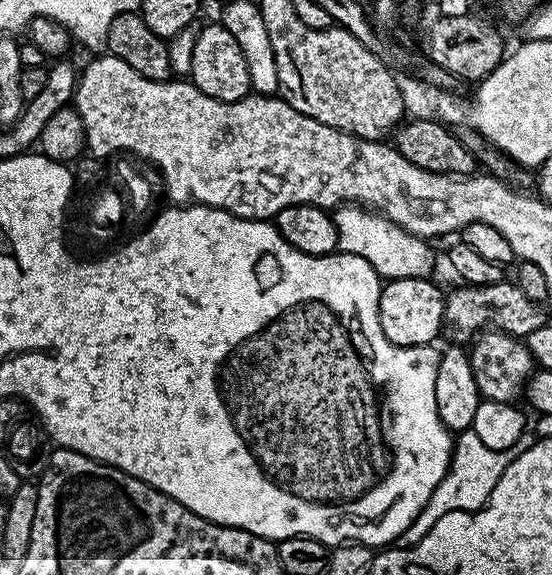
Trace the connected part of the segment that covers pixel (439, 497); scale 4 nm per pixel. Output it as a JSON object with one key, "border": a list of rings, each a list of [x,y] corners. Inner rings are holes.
{"border":[[[470,429],[460,432],[453,444],[453,457],[449,461],[448,473],[443,477],[443,481],[439,481],[435,493],[431,493],[427,505],[423,505],[419,517],[415,517],[415,521],[411,521],[411,525],[407,529],[403,529],[401,536],[395,540],[396,546],[401,549],[414,547],[416,543],[423,541],[423,537],[427,537],[431,525],[435,525],[435,521],[439,521],[439,517],[447,517],[447,513],[478,511],[485,506],[495,485],[499,485],[499,477],[503,477],[507,465],[511,465],[511,461],[515,461],[515,457],[527,453],[527,449],[531,449],[531,445],[535,441],[534,436],[531,435],[529,433],[521,435],[519,441],[515,441],[515,445],[511,445],[507,449],[491,449],[487,445],[483,445],[483,441],[477,436],[476,431]]]}

